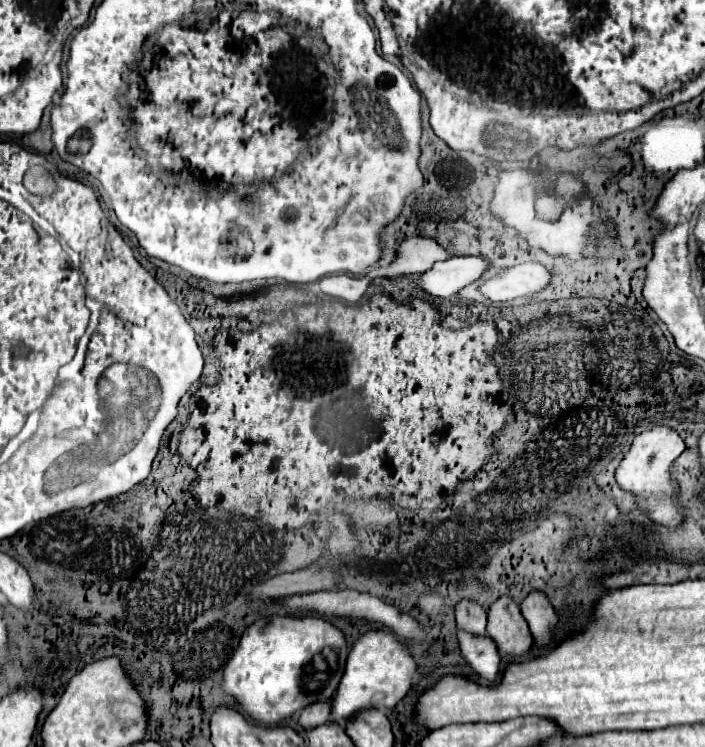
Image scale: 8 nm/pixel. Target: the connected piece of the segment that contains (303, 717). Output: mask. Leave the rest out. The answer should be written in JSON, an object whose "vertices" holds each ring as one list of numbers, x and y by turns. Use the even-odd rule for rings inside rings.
{"vertices":[[330,701,328,703,312,703,312,707,304,707,304,711,300,713,300,725,306,731,310,731,312,727,326,723,330,719,330,711,332,711]]}

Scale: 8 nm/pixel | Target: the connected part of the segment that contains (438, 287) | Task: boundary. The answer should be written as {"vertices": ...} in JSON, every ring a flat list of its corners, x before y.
{"vertices":[[452,257,450,261,436,263,430,271,420,275,418,285,424,287,432,297,448,299,458,295,464,287,478,281,490,261,484,257]]}

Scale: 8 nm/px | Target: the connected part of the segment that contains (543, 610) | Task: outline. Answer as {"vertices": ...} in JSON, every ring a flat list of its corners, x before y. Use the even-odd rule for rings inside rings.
{"vertices":[[532,591,526,595,526,599,520,603,522,615,530,625,530,631,538,643,548,643,552,635,552,627,556,625,556,613,542,591]]}

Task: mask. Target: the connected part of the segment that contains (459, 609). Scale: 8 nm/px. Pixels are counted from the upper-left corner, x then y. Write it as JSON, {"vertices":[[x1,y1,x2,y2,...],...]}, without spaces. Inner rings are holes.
{"vertices":[[462,599,454,607,454,613,458,629,470,631,474,635,486,635,486,611,482,609,482,605,472,599]]}

